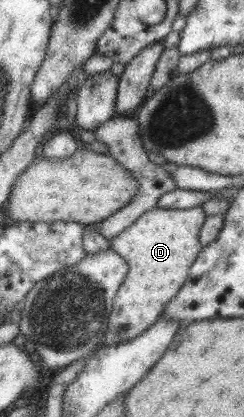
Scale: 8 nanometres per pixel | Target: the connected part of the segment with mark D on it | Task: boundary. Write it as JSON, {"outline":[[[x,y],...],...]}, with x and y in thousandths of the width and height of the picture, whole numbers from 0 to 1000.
{"outline":[[[816,494],[738,504],[631,496],[447,578],[451,595],[508,621],[525,647],[471,700],[406,825],[459,830],[529,818],[648,767],[684,724],[766,671],[770,645],[824,602],[811,564],[840,523]]]}

